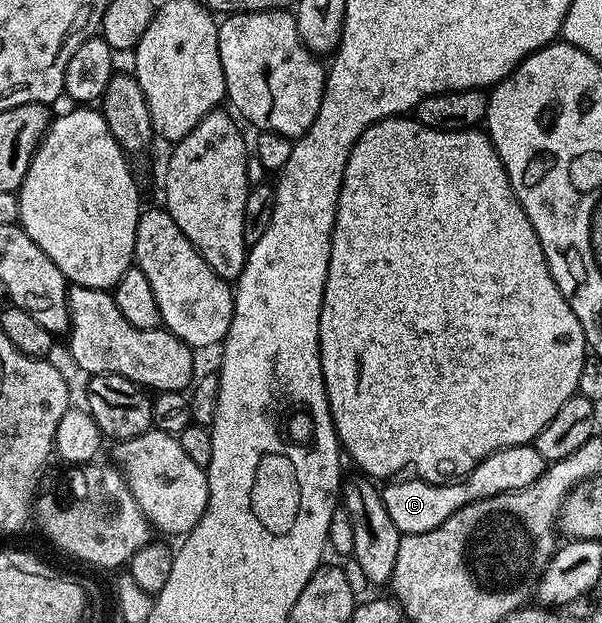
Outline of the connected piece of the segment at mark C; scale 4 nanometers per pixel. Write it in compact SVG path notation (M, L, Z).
M528 443L520 446L508 446L504 450L496 450L492 454L488 454L488 458L479 462L466 476L444 484L434 484L430 480L421 478L413 478L414 480L394 478L387 483L390 484L387 488L381 489L384 510L388 510L388 518L392 518L396 530L403 536L424 534L428 530L436 530L436 526L448 522L448 518L452 518L452 514L456 514L456 510L460 510L472 502L480 502L484 498L492 498L496 494L508 494L508 490L524 490L524 486L532 486L532 482L536 482L536 478L540 478L540 474L544 474L547 463L548 461L544 458L540 458L540 450L536 450L533 443Z

